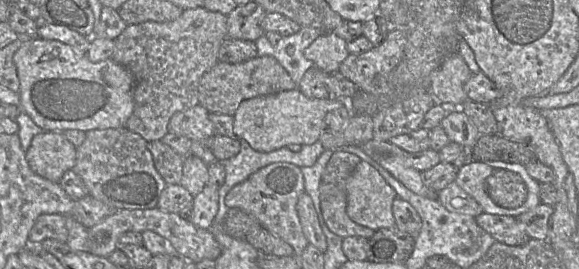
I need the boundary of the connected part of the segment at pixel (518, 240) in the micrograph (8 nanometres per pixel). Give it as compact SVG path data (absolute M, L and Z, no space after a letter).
M483 212L474 218L477 224L497 242L518 246L525 244L530 239L524 228L514 217Z

